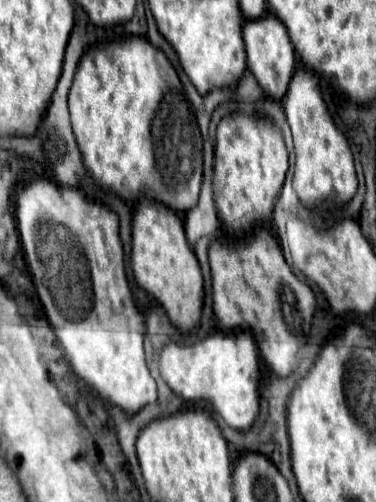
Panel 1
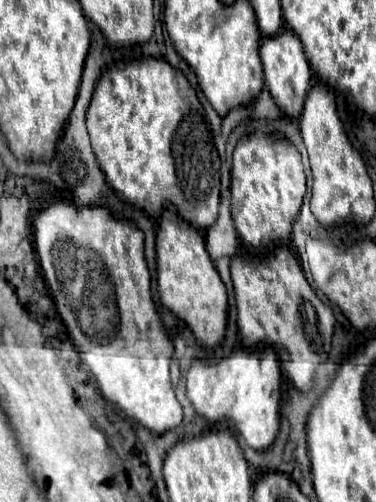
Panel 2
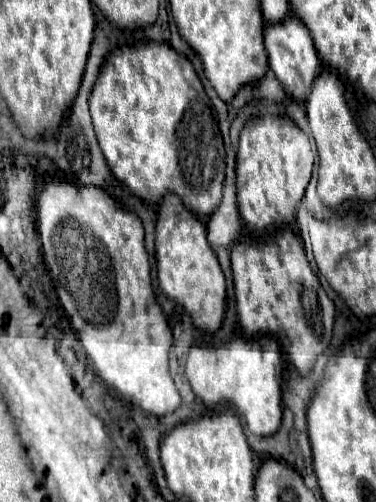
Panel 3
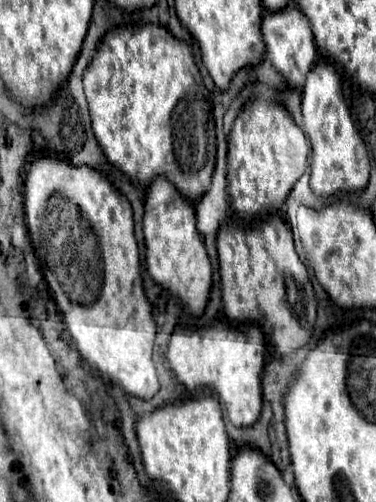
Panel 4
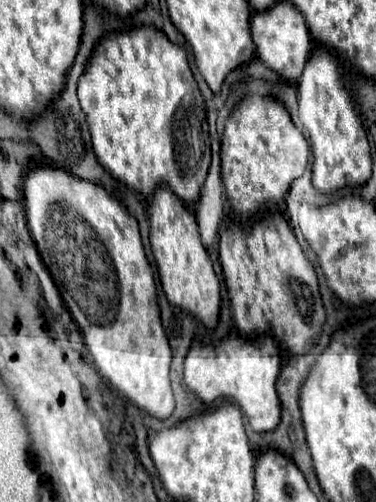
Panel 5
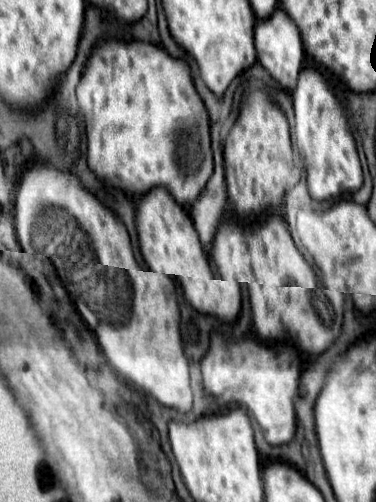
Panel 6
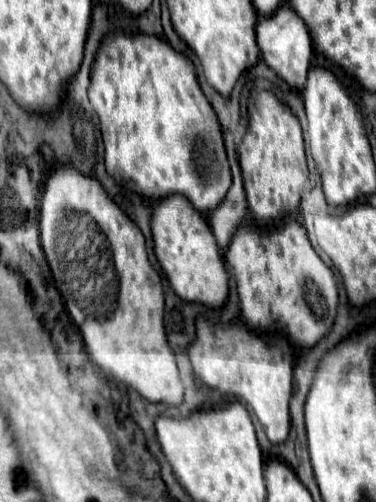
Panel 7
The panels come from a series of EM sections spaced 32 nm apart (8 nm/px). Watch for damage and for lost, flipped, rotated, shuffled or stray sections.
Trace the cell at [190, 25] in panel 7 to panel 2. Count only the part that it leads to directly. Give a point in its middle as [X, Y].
[223, 44]

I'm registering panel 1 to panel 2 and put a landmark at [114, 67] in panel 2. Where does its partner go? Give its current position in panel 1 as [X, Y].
[96, 47]

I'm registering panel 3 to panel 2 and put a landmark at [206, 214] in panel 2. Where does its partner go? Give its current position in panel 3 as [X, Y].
[209, 202]

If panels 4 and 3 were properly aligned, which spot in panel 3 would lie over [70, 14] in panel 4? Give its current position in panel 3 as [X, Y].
[72, 35]

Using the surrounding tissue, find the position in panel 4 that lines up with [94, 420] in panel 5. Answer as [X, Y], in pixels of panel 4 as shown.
[75, 403]

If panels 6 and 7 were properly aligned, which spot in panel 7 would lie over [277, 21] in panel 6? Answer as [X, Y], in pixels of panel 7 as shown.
[282, 19]

